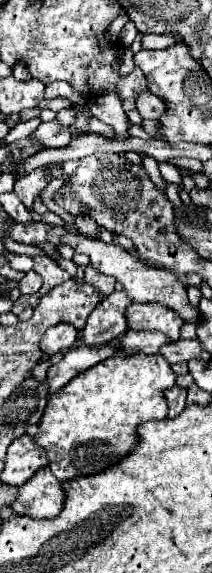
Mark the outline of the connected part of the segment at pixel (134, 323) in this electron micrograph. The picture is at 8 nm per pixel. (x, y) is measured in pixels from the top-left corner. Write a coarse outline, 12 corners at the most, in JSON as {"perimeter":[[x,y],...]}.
{"perimeter":[[132,303],[128,327],[178,341],[180,315],[158,303]]}

